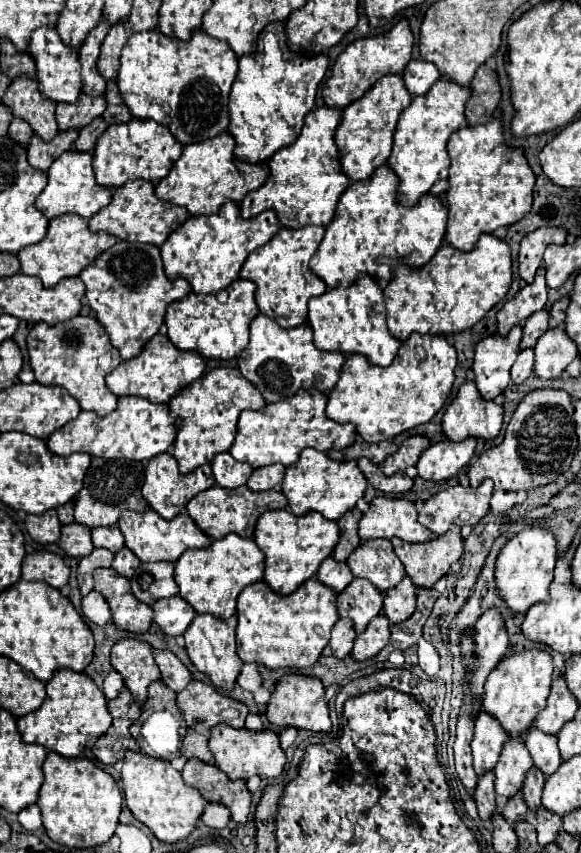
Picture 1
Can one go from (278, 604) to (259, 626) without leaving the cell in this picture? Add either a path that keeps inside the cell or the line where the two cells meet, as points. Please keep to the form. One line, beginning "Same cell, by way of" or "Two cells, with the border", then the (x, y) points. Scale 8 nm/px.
Same cell, by way of (284, 623), (262, 627)

